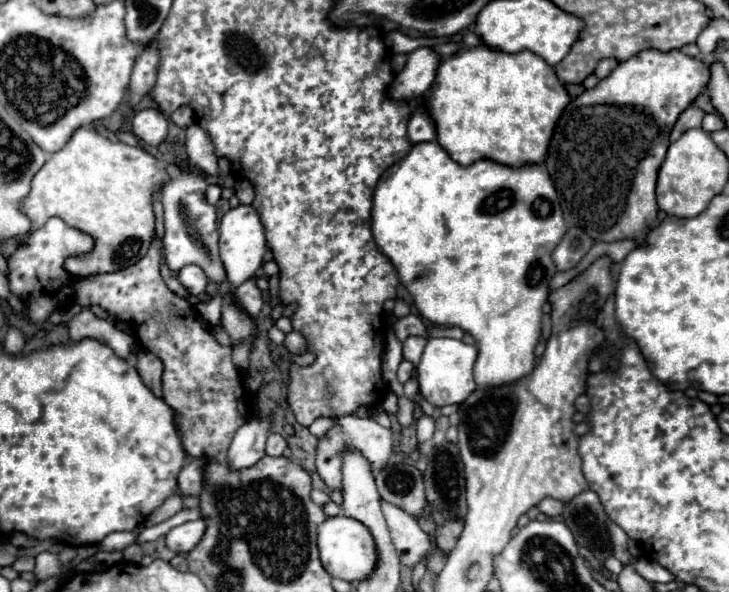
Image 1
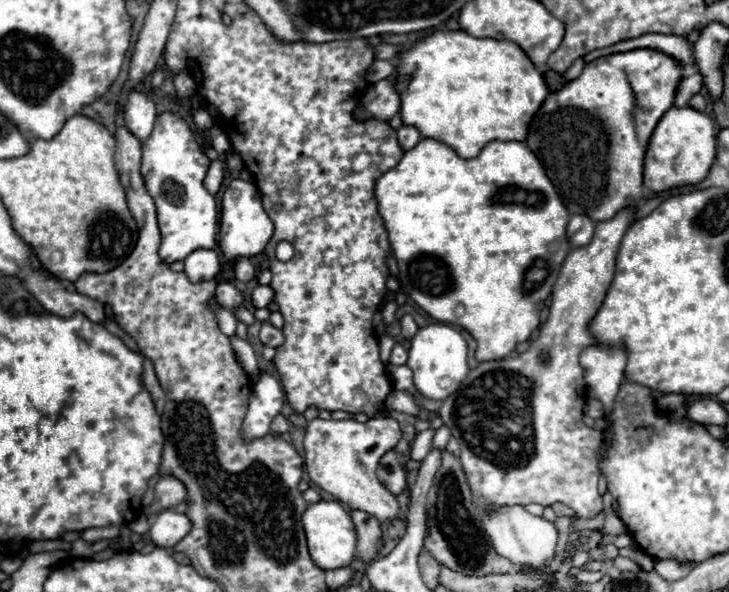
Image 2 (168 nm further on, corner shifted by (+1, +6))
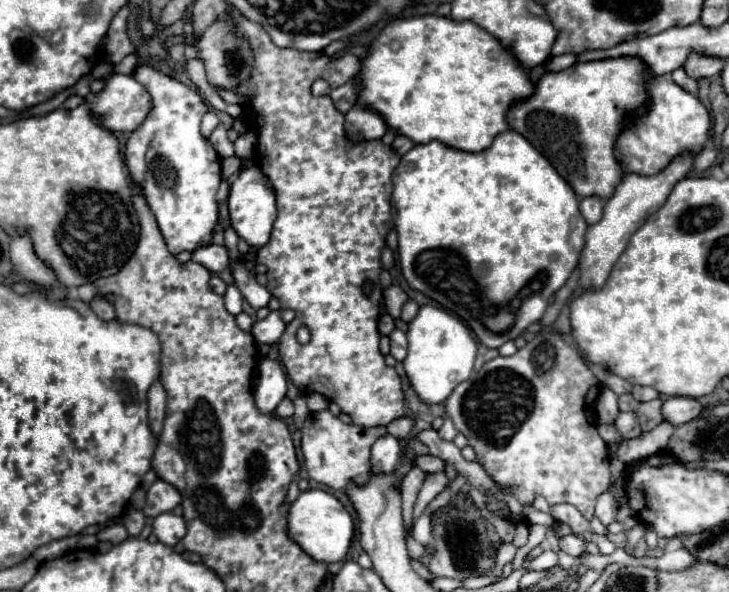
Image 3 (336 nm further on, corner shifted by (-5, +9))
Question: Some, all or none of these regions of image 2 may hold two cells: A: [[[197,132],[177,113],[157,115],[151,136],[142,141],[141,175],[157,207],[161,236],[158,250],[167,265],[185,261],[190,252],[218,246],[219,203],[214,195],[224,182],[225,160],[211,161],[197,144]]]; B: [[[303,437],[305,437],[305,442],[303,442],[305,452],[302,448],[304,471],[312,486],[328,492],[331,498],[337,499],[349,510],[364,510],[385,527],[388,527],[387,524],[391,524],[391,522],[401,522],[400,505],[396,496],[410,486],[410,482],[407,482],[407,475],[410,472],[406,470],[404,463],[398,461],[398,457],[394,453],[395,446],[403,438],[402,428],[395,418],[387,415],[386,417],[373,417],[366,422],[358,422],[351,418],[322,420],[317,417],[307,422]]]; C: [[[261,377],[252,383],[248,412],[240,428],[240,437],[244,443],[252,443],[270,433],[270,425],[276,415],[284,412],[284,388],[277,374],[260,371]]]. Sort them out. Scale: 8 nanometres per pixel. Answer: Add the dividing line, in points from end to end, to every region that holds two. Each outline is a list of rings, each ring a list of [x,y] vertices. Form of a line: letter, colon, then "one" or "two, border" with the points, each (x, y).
A: two, border (212, 161), (207, 168), (203, 184), (213, 195)
B: two, border (393, 451), (387, 451), (380, 458), (375, 472), (378, 479), (395, 496)
C: one

